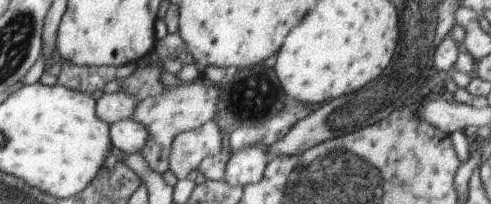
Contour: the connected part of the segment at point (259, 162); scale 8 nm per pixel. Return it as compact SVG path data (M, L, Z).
M260 144L243 147L230 156L224 180L240 188L257 183L261 181L269 160L268 151Z

